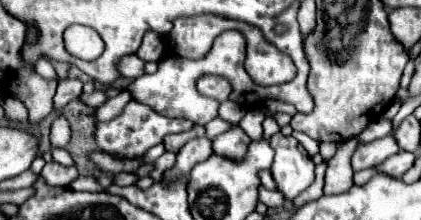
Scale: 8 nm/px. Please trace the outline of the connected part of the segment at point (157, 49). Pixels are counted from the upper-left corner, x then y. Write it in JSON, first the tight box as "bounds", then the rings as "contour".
{"bounds":[136,32,166,62],"contour":[[[146,32],[144,34],[144,40],[142,40],[142,46],[138,48],[136,52],[144,62],[160,62],[166,54],[166,44],[164,44],[164,38],[156,32]]]}

